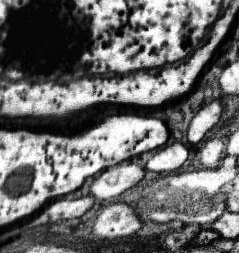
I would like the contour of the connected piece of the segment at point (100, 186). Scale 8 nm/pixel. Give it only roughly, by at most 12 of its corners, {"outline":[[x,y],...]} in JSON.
{"outline":[[120,163],[102,171],[90,195],[108,201],[144,177],[136,163]]}

